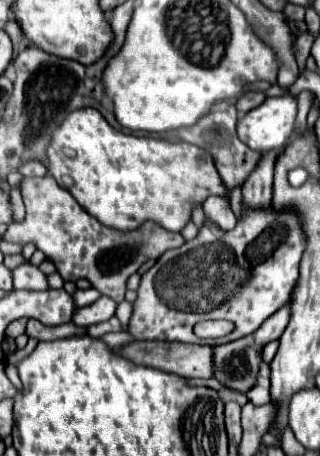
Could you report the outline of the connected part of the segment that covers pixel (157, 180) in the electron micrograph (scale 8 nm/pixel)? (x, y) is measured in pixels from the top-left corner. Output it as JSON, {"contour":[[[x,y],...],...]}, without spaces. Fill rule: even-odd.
{"contour":[[[73,110],[73,114],[61,122],[47,146],[47,170],[91,216],[117,230],[135,230],[145,220],[153,220],[165,230],[181,232],[191,218],[193,202],[203,202],[211,194],[221,196],[227,192],[209,152],[187,142],[167,142],[123,134],[111,128],[99,110]]]}

